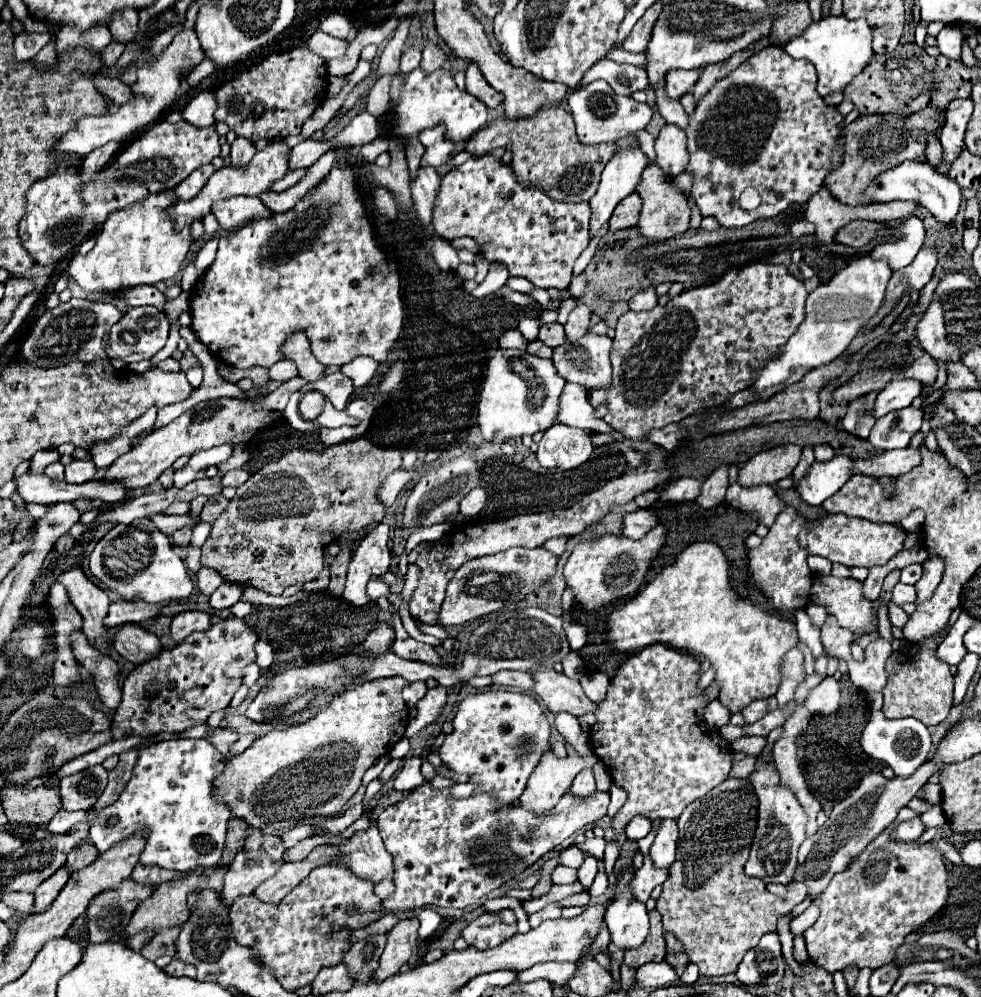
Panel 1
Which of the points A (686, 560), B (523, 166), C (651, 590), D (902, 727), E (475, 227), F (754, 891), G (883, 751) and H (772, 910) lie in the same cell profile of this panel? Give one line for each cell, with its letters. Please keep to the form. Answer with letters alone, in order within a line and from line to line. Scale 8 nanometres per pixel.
A C
B
D G
E
F H

